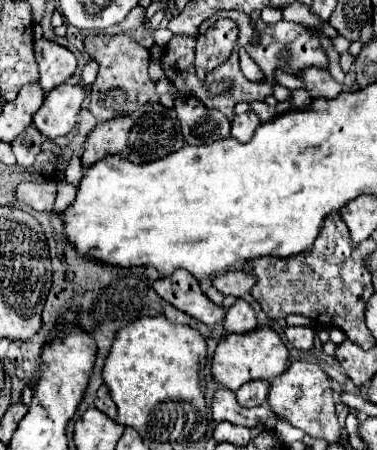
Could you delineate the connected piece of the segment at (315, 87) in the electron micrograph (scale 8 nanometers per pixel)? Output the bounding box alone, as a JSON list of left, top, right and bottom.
[295,66,341,98]

